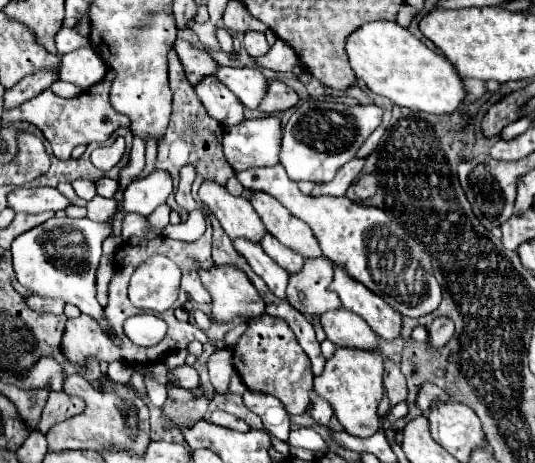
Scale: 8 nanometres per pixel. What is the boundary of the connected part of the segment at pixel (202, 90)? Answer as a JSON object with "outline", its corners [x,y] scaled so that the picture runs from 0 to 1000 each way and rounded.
{"outline":[[[400,164],[385,168],[366,186],[366,199],[385,229],[389,246],[407,259],[415,272],[449,268],[456,259],[456,229],[452,220]]]}

